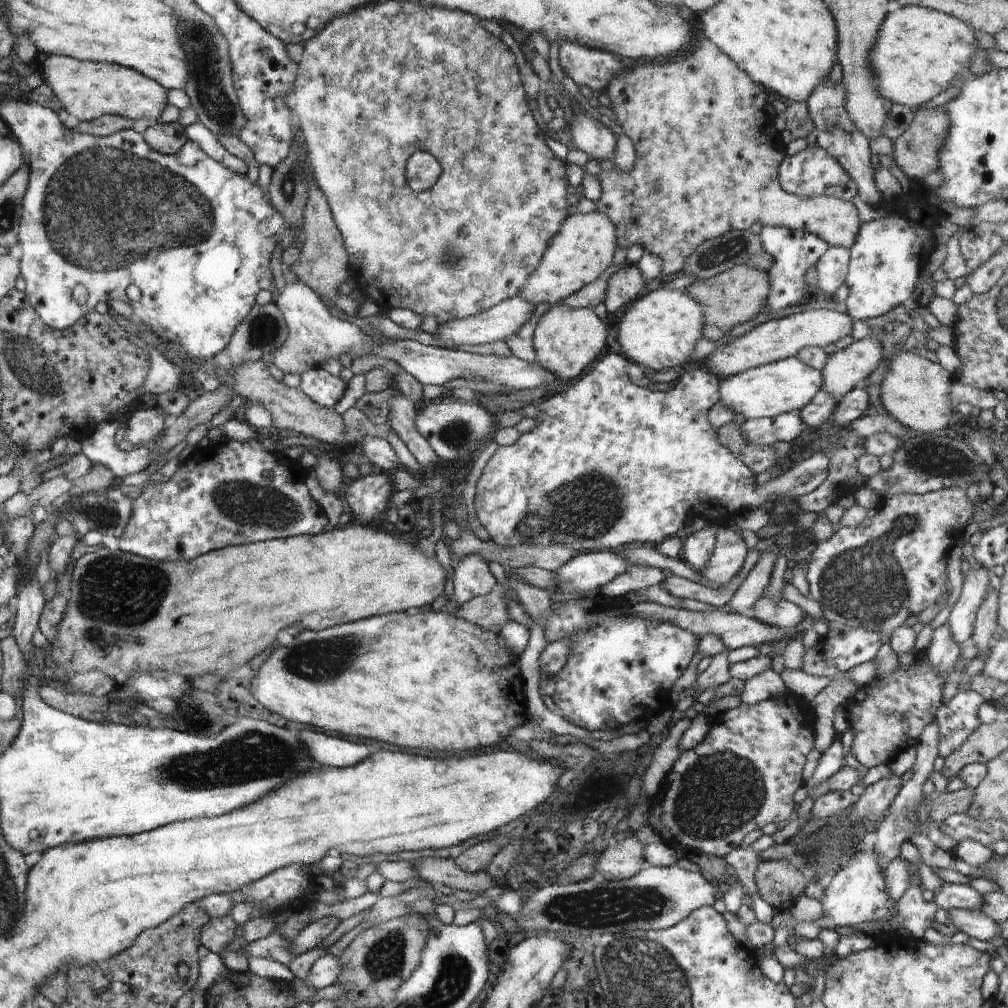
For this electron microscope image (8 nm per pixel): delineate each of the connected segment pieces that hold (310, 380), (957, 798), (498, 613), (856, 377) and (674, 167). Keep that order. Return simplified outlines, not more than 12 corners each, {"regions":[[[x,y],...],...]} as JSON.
{"regions":[[[317,366],[300,375],[311,402],[333,408],[346,385]],[[974,789],[942,792],[928,802],[930,818],[940,825],[950,814],[967,812]],[[496,589],[458,607],[455,617],[499,633],[510,621]],[[876,338],[830,355],[822,389],[834,398],[863,384],[882,358]],[[710,40],[606,92],[618,247],[674,276],[752,224],[852,248],[851,201],[778,184],[787,146]]]}

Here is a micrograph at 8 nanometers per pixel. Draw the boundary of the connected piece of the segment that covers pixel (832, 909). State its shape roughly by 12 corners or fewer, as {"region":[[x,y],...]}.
{"region":[[872,846],[849,856],[820,899],[823,915],[791,930],[816,940],[823,930],[888,920]]}

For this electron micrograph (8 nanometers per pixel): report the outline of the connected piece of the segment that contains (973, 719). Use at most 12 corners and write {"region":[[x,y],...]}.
{"region":[[978,692],[952,696],[934,714],[938,752],[958,750],[981,724]]}

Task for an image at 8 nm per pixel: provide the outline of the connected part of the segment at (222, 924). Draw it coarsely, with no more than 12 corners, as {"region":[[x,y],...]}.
{"region":[[230,915],[212,917],[200,942],[219,955],[237,936]]}

